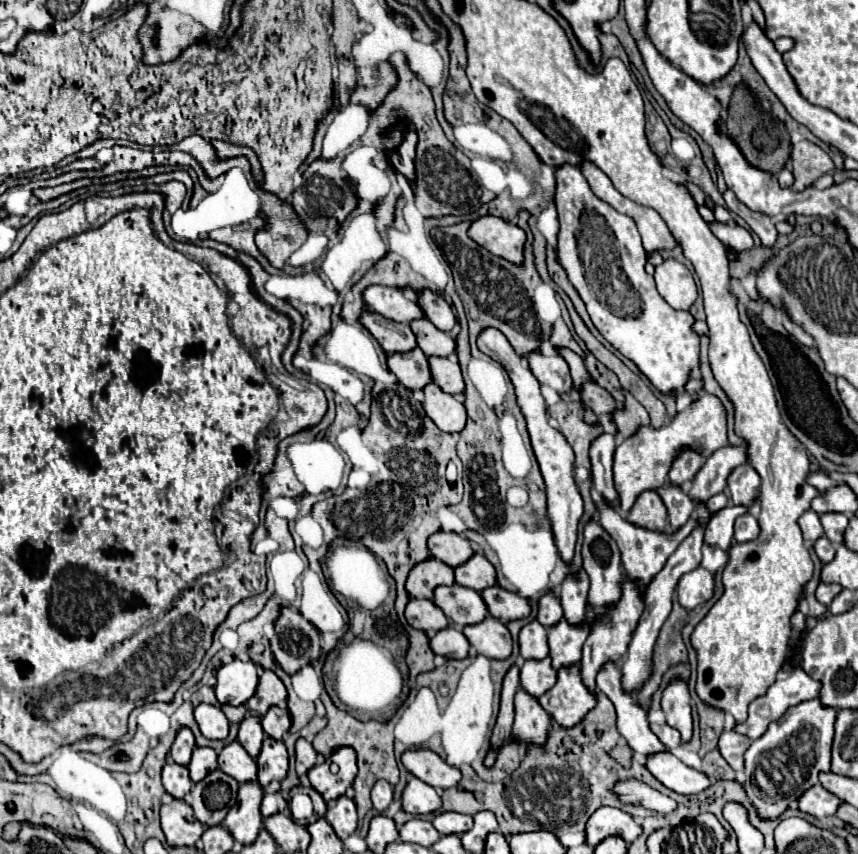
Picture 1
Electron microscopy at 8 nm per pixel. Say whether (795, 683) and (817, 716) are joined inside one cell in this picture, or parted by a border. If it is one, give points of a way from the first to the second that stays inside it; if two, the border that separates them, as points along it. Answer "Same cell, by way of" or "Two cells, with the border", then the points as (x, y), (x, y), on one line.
Two cells, with the border (753, 741), (763, 736), (768, 726), (772, 722), (779, 720), (788, 708), (796, 706), (800, 702), (817, 698)

